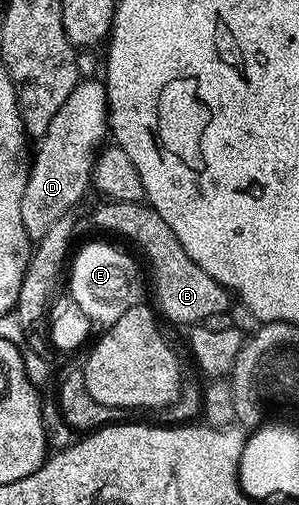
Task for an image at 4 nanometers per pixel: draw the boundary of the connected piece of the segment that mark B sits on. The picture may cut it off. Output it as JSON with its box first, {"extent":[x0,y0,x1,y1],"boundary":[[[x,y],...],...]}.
{"extent":[92,200,234,326],"boundary":[[[114,200],[103,202],[92,212],[92,220],[104,232],[117,232],[128,240],[133,240],[144,251],[148,264],[152,267],[152,284],[156,287],[156,304],[159,315],[164,316],[172,324],[188,324],[187,326],[203,325],[210,314],[222,314],[229,311],[234,304],[234,297],[228,289],[222,287],[174,238],[174,230],[166,226],[162,214],[158,214],[147,202],[135,204]]]}

